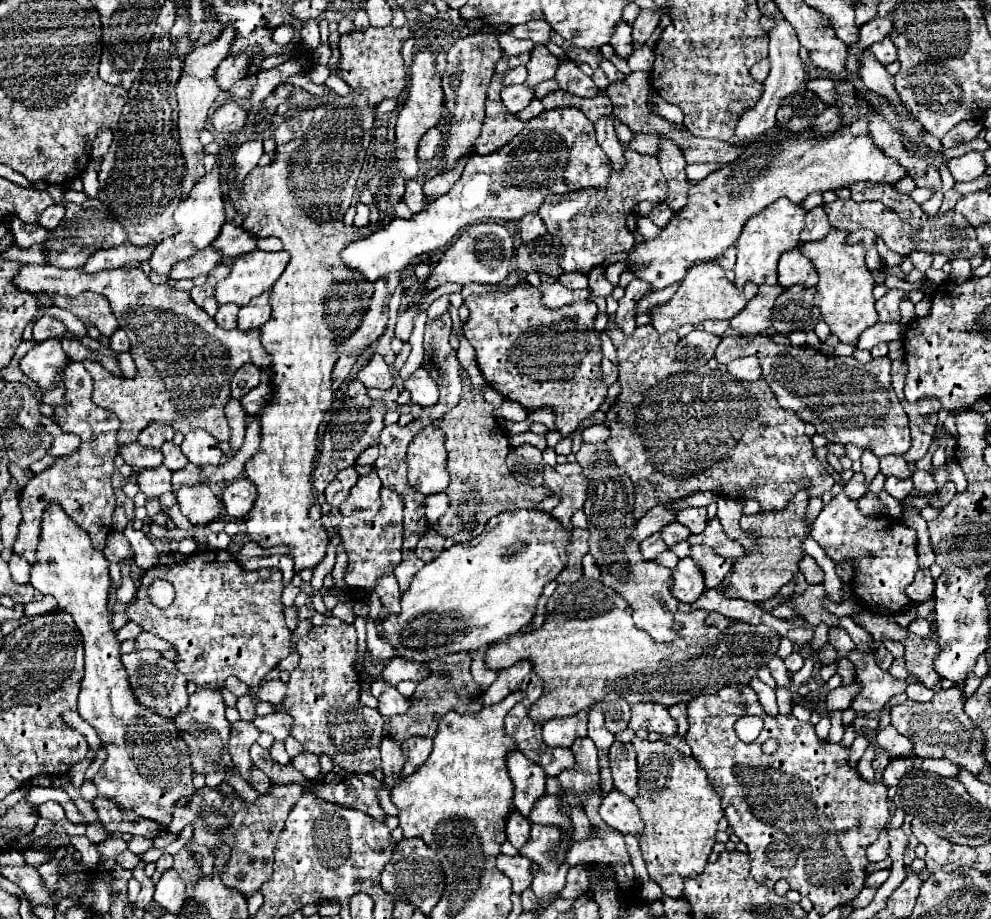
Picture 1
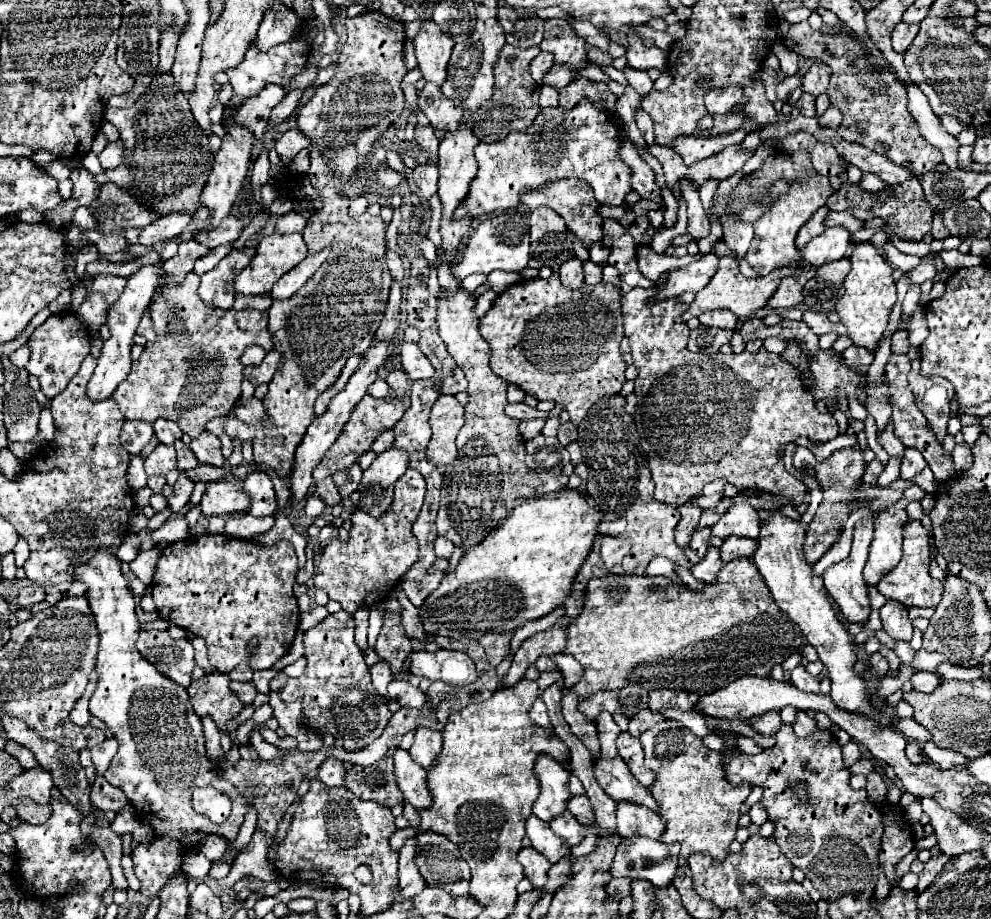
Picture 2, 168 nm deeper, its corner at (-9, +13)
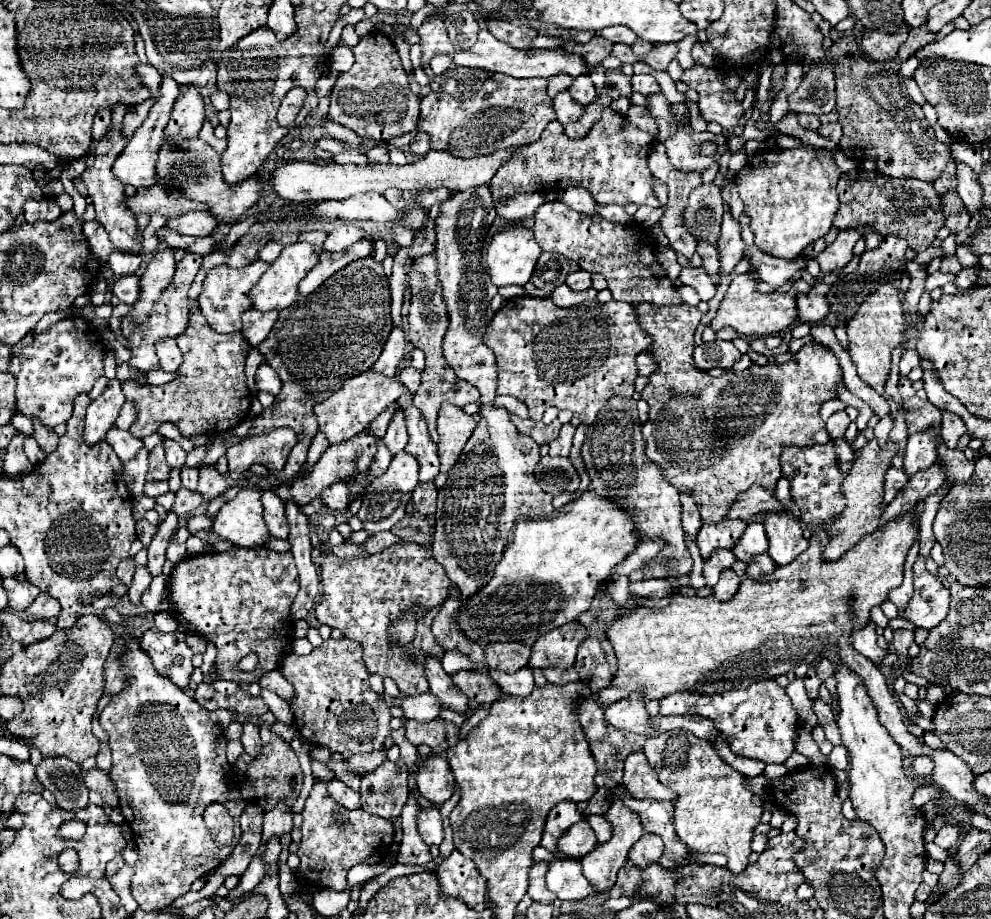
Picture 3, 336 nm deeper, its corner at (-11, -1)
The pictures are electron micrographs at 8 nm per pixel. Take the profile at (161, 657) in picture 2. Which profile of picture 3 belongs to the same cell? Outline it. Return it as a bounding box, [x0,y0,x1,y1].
[140,628,194,690]

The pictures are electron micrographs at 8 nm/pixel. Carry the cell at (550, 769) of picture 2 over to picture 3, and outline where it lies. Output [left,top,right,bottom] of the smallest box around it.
[542,802,582,852]

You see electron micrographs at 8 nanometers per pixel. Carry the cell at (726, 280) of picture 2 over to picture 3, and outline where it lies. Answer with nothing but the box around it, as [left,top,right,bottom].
[710,274,812,338]

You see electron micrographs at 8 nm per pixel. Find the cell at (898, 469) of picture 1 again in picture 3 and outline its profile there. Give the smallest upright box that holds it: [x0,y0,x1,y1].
[874,414,892,448]

